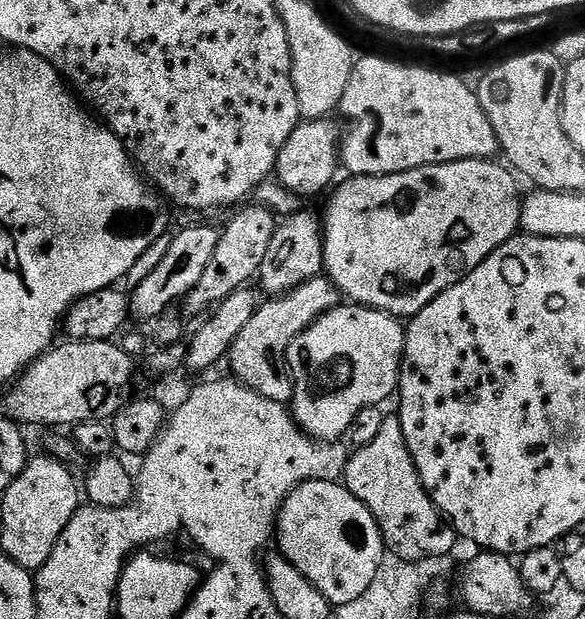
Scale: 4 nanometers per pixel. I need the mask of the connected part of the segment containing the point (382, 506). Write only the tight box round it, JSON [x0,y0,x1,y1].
[344,415,456,562]

